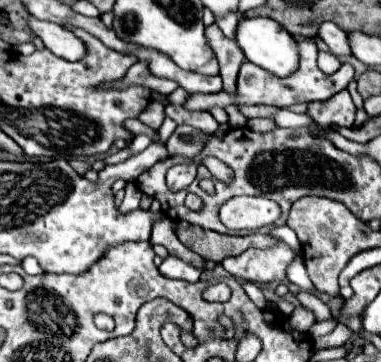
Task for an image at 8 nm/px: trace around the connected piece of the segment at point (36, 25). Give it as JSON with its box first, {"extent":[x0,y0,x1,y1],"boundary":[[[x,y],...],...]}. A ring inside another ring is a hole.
{"extent":[26,16,86,62],"boundary":[[[28,16],[26,24],[38,38],[42,38],[44,46],[54,56],[64,58],[64,60],[72,60],[72,62],[84,58],[84,54],[86,54],[84,44],[72,32],[68,32],[64,26],[44,22],[44,20],[36,20],[34,16]]]}

